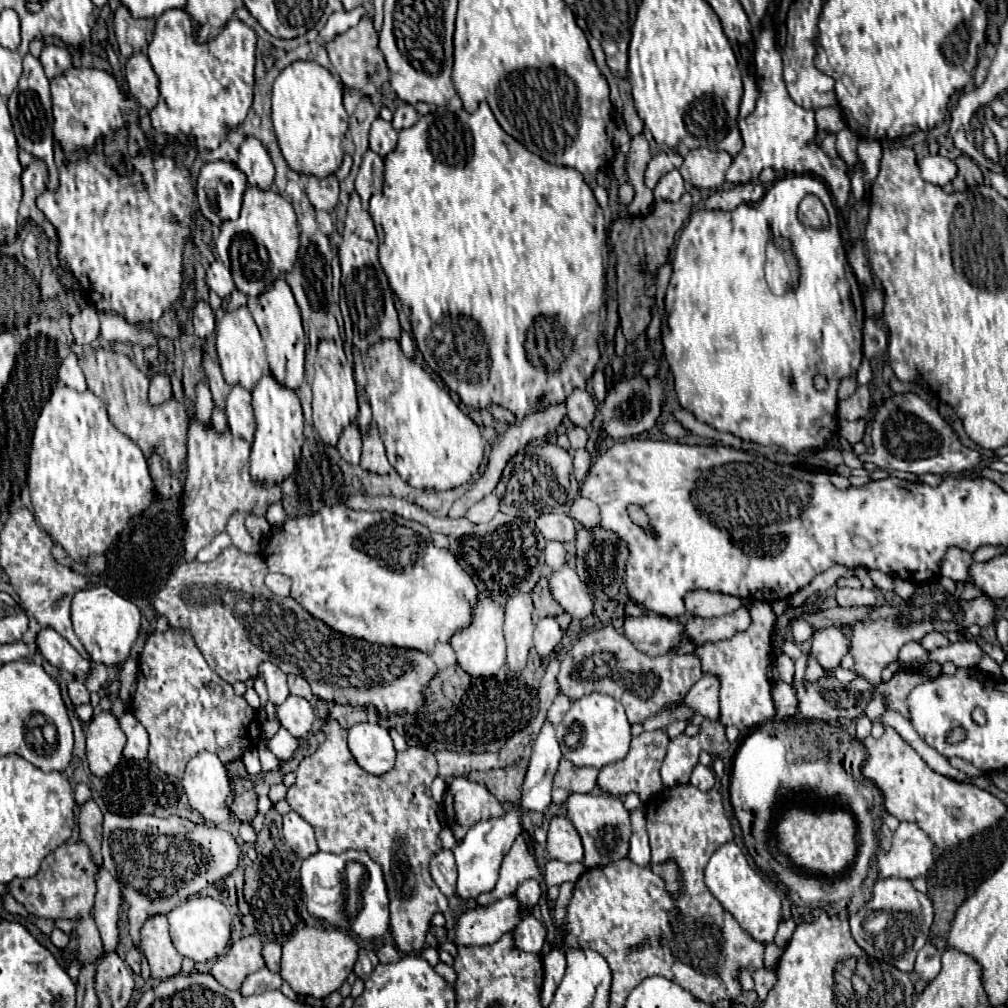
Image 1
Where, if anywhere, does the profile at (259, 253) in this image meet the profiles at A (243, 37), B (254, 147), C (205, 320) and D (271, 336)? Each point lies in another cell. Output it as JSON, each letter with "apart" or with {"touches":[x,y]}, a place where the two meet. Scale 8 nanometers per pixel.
{"A":"apart","B":{"touches":[258,187]},"C":"apart","D":{"touches":[268,289]}}

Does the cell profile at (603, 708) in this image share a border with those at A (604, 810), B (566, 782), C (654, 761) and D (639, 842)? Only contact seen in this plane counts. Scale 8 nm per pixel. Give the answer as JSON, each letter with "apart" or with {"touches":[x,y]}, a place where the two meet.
{"A":"apart","B":{"touches":[578,765]},"C":{"touches":[622,759]},"D":"apart"}

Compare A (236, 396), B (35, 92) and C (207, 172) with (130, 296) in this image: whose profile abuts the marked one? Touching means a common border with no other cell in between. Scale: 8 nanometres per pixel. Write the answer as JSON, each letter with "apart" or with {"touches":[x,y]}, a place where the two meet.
{"A":"apart","B":{"touches":[58,181]},"C":{"touches":[195,195]}}

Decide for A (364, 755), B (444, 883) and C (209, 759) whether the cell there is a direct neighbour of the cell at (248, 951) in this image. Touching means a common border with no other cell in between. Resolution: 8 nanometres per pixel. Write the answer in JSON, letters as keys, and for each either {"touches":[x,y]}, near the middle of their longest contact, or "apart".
{"A":"apart","B":"apart","C":"apart"}

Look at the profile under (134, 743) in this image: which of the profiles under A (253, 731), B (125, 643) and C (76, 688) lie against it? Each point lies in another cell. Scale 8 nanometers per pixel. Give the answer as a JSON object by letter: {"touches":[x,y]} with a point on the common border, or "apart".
{"A":{"touches":[143,727]},"B":"apart","C":"apart"}

